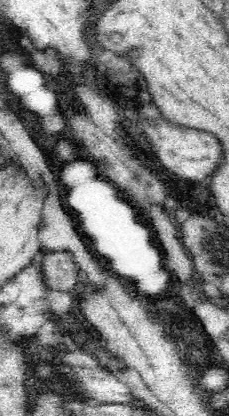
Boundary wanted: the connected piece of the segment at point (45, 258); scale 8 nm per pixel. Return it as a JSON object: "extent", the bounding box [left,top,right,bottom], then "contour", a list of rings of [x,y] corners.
{"extent":[38,251,77,292],"contour":[[[67,251],[41,253],[38,260],[42,264],[43,283],[51,291],[70,292],[77,284],[77,268]]]}

